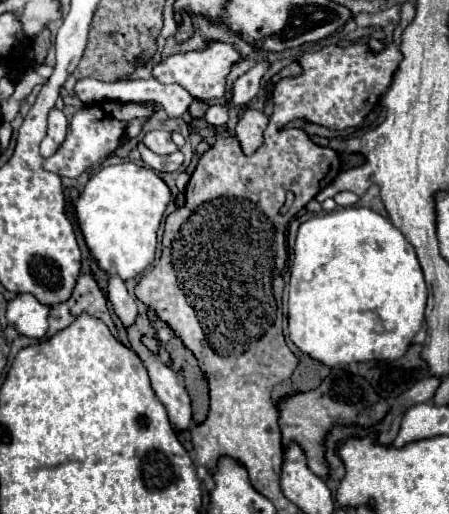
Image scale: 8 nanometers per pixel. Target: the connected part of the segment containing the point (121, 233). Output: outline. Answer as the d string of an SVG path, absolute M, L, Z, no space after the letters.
M134 162L106 166L88 180L74 204L74 212L92 258L108 278L116 274L126 282L144 274L154 262L156 232L168 202L170 190L164 180L154 170L136 166Z

